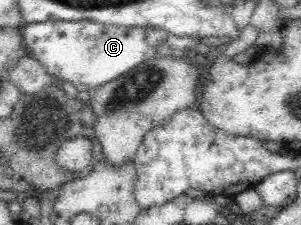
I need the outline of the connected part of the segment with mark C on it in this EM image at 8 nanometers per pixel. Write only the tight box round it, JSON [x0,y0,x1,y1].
[21,20,167,91]

